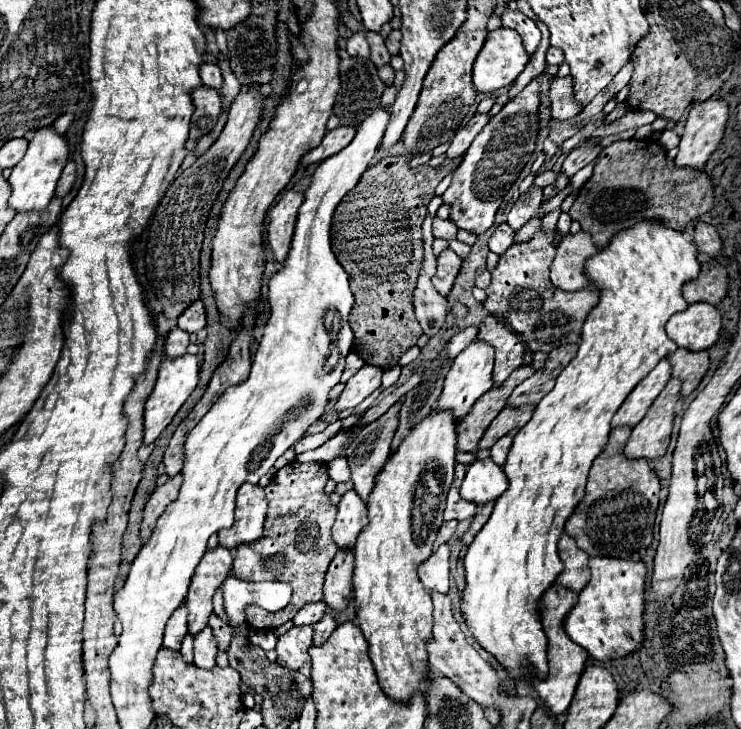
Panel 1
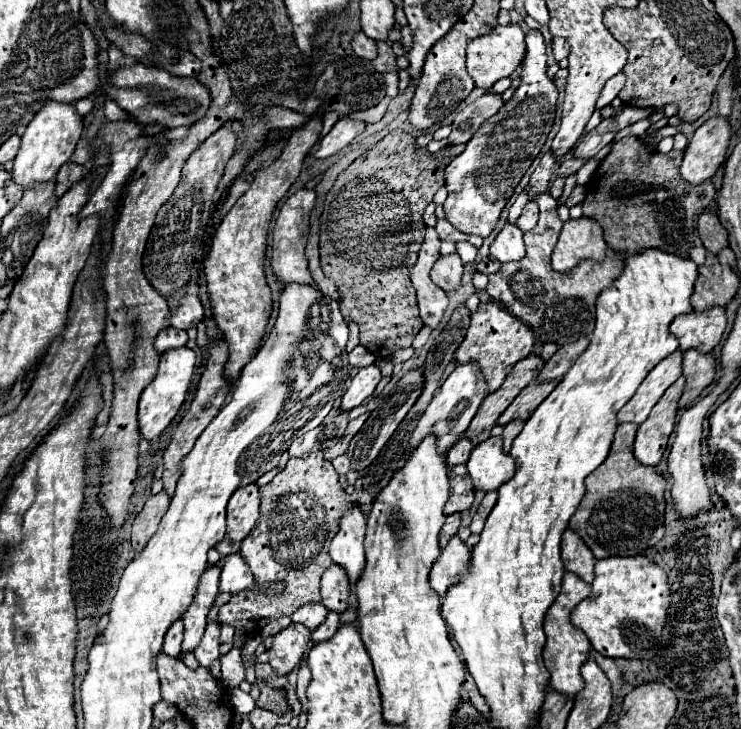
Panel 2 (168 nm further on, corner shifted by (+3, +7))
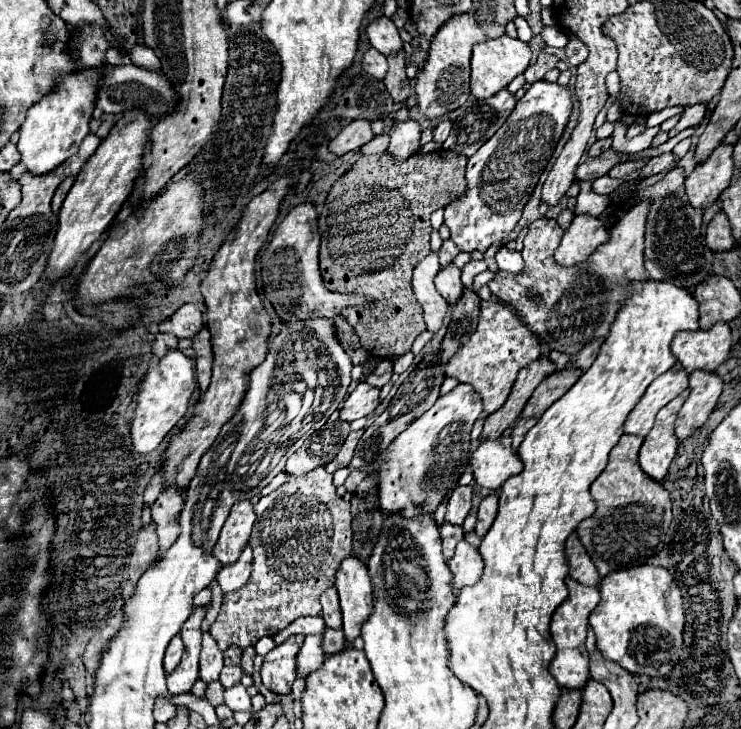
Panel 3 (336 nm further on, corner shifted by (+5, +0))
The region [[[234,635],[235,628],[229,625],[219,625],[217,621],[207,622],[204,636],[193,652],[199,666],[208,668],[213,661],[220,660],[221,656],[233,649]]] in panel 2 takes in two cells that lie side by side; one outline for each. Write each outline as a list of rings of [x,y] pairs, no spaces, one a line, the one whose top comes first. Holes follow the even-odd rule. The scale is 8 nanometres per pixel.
[[[217,621],[207,622],[204,636],[193,652],[196,660],[198,660],[199,666],[208,668],[213,661],[221,659],[219,652],[220,628],[221,625],[219,625]]]
[[[222,624],[220,628],[220,655],[226,655],[231,649],[234,648],[233,639],[235,635],[235,628]]]

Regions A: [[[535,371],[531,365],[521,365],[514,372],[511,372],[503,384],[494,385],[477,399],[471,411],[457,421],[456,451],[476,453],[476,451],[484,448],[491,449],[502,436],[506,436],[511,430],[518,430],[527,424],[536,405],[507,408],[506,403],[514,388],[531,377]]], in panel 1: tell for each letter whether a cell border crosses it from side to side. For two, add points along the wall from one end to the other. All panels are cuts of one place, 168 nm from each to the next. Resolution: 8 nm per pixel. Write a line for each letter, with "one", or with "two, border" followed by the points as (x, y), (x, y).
A: two, border (505, 407), (488, 424), (478, 440), (478, 449)

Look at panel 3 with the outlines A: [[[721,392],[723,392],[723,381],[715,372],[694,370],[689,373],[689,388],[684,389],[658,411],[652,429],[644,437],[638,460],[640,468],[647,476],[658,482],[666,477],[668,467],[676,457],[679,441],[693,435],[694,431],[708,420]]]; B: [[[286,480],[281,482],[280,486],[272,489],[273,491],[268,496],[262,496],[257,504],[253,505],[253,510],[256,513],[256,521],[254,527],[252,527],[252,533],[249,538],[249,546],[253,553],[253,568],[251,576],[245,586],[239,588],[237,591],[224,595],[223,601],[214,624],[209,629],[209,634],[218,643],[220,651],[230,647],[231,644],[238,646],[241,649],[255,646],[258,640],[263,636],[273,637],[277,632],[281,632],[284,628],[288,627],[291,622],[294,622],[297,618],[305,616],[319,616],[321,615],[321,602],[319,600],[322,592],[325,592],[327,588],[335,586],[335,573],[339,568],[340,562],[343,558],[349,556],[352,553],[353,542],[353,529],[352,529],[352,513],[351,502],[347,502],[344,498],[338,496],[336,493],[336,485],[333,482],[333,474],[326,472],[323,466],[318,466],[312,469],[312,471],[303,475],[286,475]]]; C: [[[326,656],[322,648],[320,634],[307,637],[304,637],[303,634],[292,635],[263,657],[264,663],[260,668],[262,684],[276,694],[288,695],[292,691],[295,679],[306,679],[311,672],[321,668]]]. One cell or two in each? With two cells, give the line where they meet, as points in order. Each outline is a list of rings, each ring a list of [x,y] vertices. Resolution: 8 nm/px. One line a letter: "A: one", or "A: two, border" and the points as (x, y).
A: two, border (689, 388), (689, 393), (679, 408), (674, 423), (674, 433), (678, 441)
B: one
C: two, border (305, 637), (296, 657), (294, 671), (297, 677)

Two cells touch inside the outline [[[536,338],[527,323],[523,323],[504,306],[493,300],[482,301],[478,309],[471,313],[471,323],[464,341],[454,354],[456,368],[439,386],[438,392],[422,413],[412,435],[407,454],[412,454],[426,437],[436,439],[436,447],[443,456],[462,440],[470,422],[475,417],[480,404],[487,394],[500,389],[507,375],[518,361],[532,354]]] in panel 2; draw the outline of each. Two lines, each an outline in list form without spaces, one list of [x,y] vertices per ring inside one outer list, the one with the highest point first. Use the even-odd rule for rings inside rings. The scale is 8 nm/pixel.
[[[493,300],[482,301],[478,309],[471,313],[471,323],[464,341],[454,354],[455,364],[475,362],[482,370],[482,376],[487,385],[487,394],[500,389],[507,375],[518,361],[532,354],[536,338],[527,323],[523,323],[504,306]]]
[[[469,362],[462,365],[456,364],[452,373],[447,376],[446,381],[439,386],[438,392],[428,404],[428,407],[422,413],[418,424],[412,435],[407,449],[407,454],[412,454],[420,442],[426,437],[434,437],[436,439],[436,447],[443,456],[462,440],[466,430],[470,426],[470,422],[475,417],[480,404],[487,395],[487,385],[482,376],[482,370],[475,362]]]

